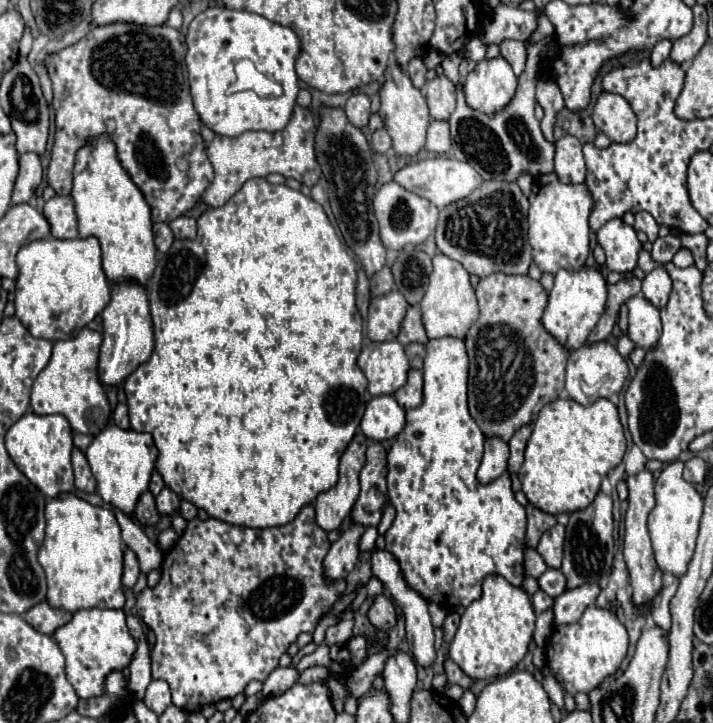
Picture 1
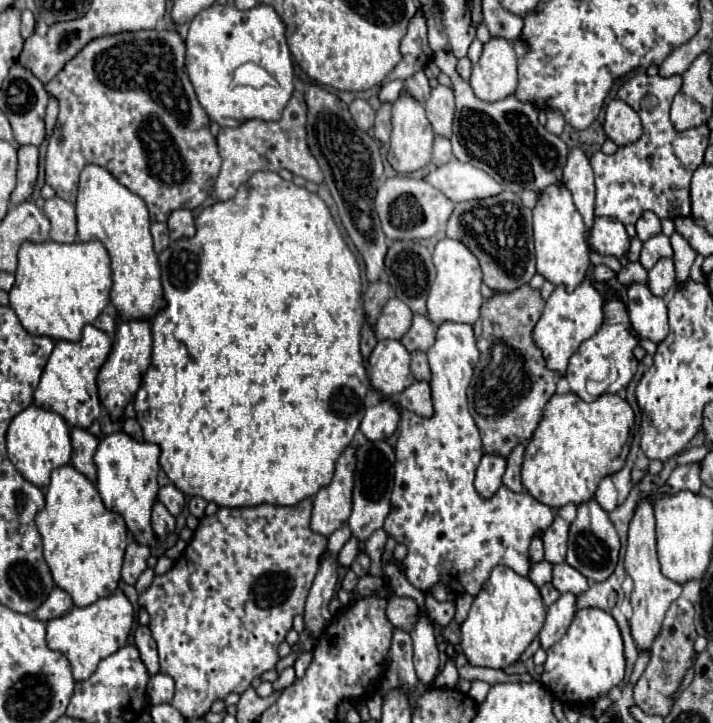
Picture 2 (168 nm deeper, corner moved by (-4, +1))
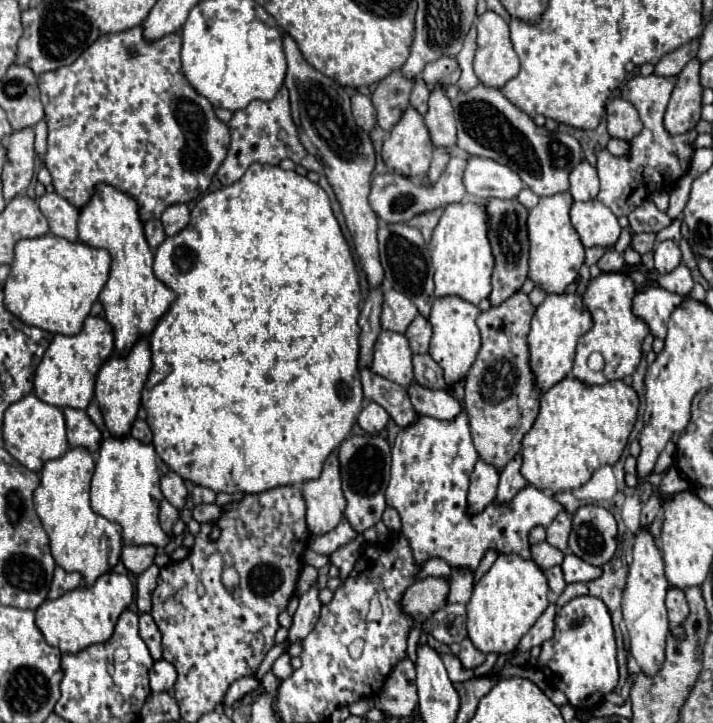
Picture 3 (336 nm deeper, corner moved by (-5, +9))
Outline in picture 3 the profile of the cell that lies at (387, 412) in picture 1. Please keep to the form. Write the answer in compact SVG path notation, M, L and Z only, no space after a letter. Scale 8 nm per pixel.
M369 403L369 405L361 411L361 415L359 415L359 427L361 427L365 433L371 433L371 435L383 431L385 425L387 425L387 421L389 421L387 411L385 411L381 405L377 405L377 403Z

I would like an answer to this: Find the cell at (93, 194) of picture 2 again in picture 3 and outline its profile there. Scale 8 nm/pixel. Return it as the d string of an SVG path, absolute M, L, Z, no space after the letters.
M105 183L97 185L91 201L79 211L79 241L89 247L107 249L111 255L109 279L99 293L99 301L115 331L115 351L121 357L125 357L139 339L153 331L175 299L173 291L153 275L153 251L145 241L143 223L139 221L137 211L139 207L133 197Z

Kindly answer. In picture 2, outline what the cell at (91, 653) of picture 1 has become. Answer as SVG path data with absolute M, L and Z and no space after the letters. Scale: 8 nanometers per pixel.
M122 591L112 593L110 597L102 597L88 607L74 607L60 619L52 619L46 623L46 641L50 649L64 653L72 665L72 675L76 681L88 679L92 671L96 671L100 659L116 653L124 643L128 643L130 627L134 621L134 609Z

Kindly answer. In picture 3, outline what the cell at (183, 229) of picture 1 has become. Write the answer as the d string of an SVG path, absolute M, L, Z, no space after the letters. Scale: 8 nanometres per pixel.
M177 203L177 205L171 205L163 211L161 215L161 223L165 227L165 233L171 237L171 235L177 235L183 227L187 227L189 223L189 209L187 205L183 203Z

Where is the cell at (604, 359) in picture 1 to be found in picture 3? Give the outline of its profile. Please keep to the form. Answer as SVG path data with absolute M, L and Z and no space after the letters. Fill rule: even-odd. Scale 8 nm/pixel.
M599 273L597 277L591 277L587 283L587 291L583 293L583 303L587 311L591 313L593 327L579 339L577 343L577 357L573 365L573 375L587 383L587 385L603 385L613 379L625 379L631 375L639 361L641 361L641 343L649 335L649 327L643 319L639 319L633 313L633 297L637 295L639 287L627 273ZM593 351L599 351L605 357L605 369L603 371L591 371L587 367L587 359Z

